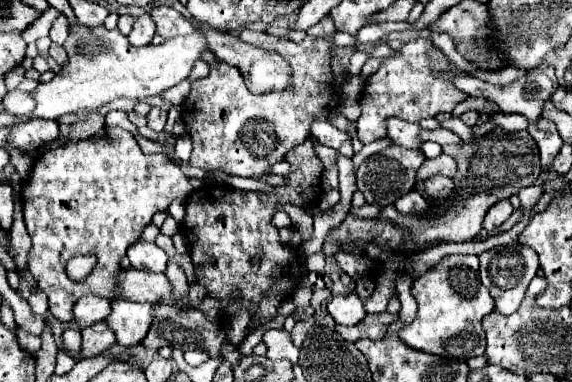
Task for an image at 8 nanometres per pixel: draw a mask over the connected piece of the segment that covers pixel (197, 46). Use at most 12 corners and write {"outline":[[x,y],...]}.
{"outline":[[77,25],[69,61],[31,91],[29,117],[95,113],[189,77],[201,31],[133,47]]}

